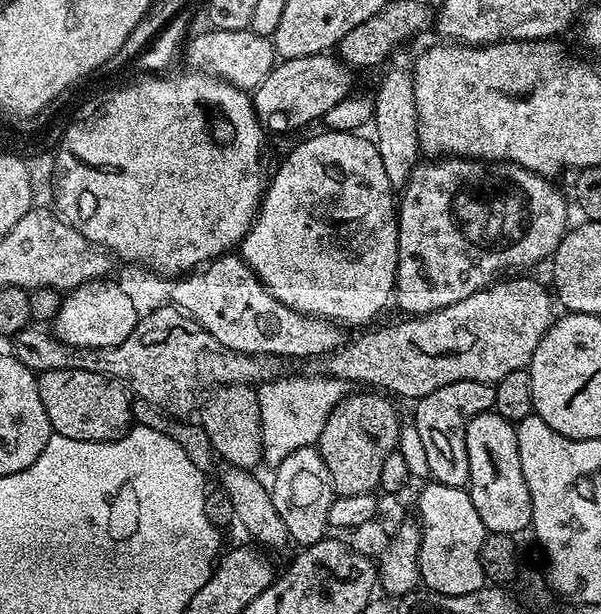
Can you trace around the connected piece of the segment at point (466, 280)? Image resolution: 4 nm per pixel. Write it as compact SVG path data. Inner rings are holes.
M443 157L441 160L419 161L413 169L405 189L401 191L400 201L396 206L398 219L398 275L394 278L393 301L398 301L398 306L406 316L431 314L440 308L448 308L460 300L467 299L474 292L480 292L485 286L492 286L503 276L513 275L515 272L526 272L529 266L542 262L551 257L560 240L566 235L566 198L554 187L555 183L543 174L532 172L515 162L484 162L473 158Z

